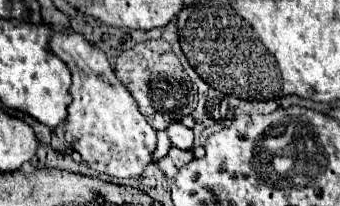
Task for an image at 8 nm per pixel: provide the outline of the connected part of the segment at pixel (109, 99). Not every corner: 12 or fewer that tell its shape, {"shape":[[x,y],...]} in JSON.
{"shape":[[51,22],[73,76],[67,144],[97,172],[141,176],[155,130],[105,52]]}

